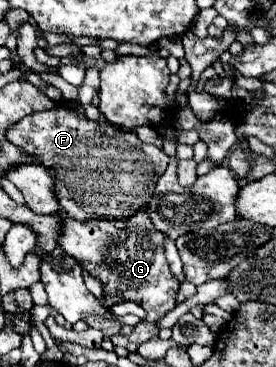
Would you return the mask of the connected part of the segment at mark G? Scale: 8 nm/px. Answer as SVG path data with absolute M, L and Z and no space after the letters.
M59 211L57 213L59 219L61 219L61 237L59 237L59 247L69 253L71 257L75 257L83 267L85 271L99 279L101 285L103 285L103 297L105 301L101 303L105 309L109 309L111 305L115 303L121 303L121 301L133 301L137 305L141 305L145 309L145 319L133 327L133 331L129 335L113 335L111 341L113 345L121 345L125 347L127 351L137 351L137 347L153 337L159 335L159 327L157 323L177 305L175 303L175 295L177 295L177 289L179 289L179 283L177 279L171 275L171 269L167 265L167 259L165 259L165 251L163 251L163 233L159 233L153 225L151 225L151 219L147 213L139 211L135 213L133 217L127 217L127 219L121 219L121 221L105 221L105 219L87 219L87 221L77 221L73 217L69 217L65 211Z

